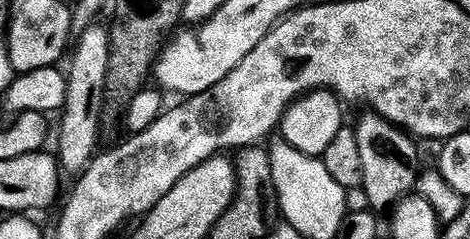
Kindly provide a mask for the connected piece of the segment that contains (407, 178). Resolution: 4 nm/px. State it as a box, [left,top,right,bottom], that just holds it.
[353,111,419,210]

